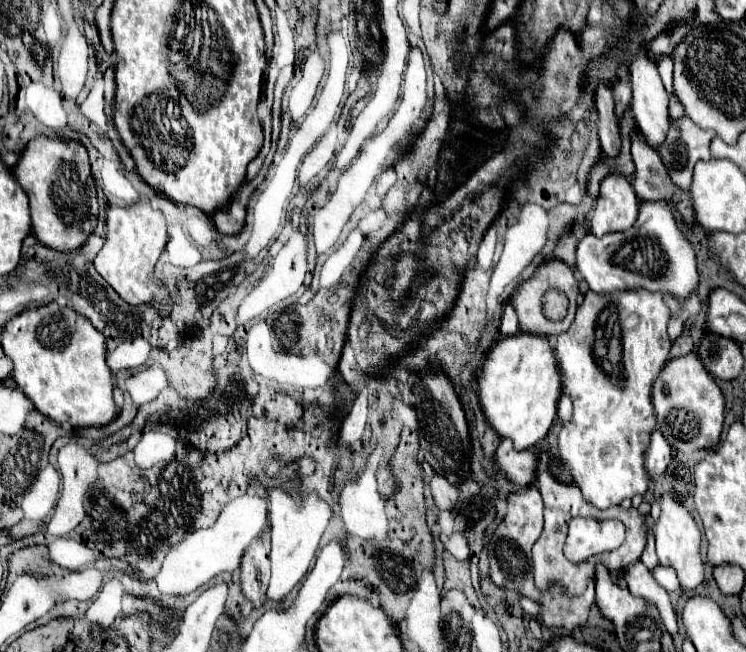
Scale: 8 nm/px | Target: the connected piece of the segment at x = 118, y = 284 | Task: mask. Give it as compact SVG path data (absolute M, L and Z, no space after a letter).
M135 202L133 206L107 208L107 238L105 246L95 258L97 272L107 280L107 284L129 304L159 304L161 312L169 310L167 290L153 278L153 266L167 246L167 226L165 216L155 210L149 202Z

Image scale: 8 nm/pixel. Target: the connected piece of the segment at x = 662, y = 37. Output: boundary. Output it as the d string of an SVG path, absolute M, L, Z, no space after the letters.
M667 32L659 34L659 36L651 42L651 46L649 46L649 54L651 54L653 58L659 58L661 54L671 54L671 52L673 52L673 46L671 46L671 42L669 42L669 34L667 34Z

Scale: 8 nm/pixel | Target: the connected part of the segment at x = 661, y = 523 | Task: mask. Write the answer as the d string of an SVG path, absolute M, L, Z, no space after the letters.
M663 494L659 500L659 506L661 506L661 516L655 524L659 564L675 568L681 588L693 590L703 582L703 562L701 562L701 554L699 554L699 542L701 542L699 528L697 528L695 520L691 518L689 510L683 504L679 504L671 494Z

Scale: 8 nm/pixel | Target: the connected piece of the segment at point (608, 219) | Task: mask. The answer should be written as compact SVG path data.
M609 174L599 186L595 210L591 216L591 232L605 236L609 232L625 232L639 214L639 200L633 184L621 174Z

